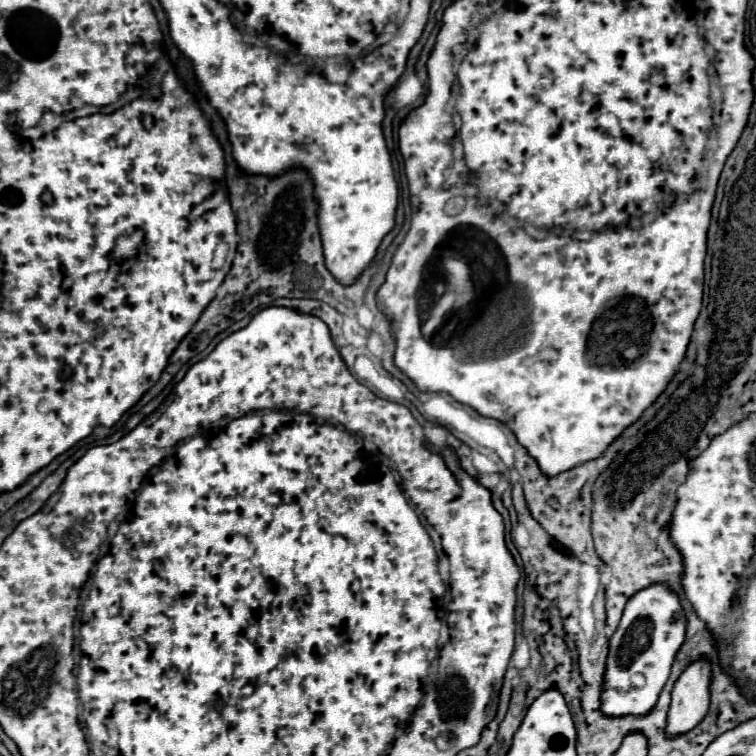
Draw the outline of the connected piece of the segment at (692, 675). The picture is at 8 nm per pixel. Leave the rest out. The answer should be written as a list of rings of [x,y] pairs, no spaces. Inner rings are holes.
[[[696,661],[680,675],[672,689],[666,735],[678,737],[692,731],[708,713],[710,703],[710,663]]]

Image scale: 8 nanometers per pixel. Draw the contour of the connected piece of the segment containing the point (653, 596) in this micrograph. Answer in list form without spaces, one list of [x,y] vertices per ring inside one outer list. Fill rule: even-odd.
[[[656,583],[638,591],[628,601],[622,621],[610,637],[610,653],[600,691],[600,713],[606,717],[646,715],[656,705],[658,695],[668,681],[674,657],[684,643],[684,633],[686,617],[680,601],[666,585]],[[608,689],[620,689],[624,693],[608,693]]]

